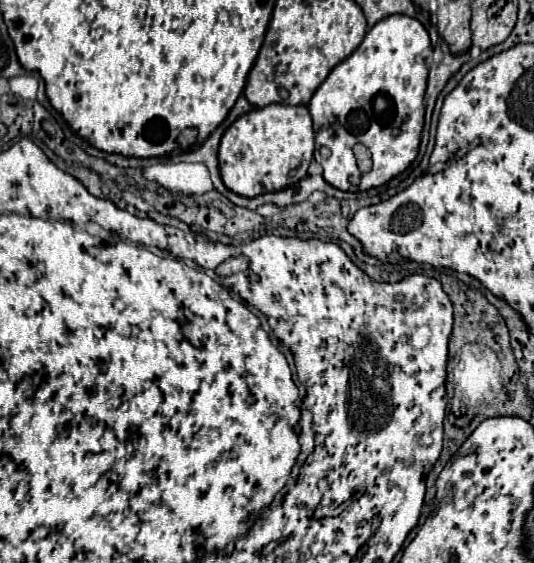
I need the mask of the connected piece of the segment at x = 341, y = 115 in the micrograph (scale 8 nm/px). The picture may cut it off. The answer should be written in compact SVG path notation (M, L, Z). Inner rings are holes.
M392 14L390 18L382 18L382 22L376 22L368 30L362 44L346 60L342 60L338 66L332 68L332 72L326 76L326 80L320 84L320 88L308 102L308 110L312 114L316 128L314 160L322 164L326 182L330 182L334 188L340 190L352 190L352 192L368 190L388 182L390 178L398 176L412 164L412 160L418 154L420 134L424 126L424 92L428 80L426 58L430 56L430 52L432 44L426 28L416 18L404 14ZM358 142L362 142L372 154L374 166L368 174L362 174L356 166L352 146Z

